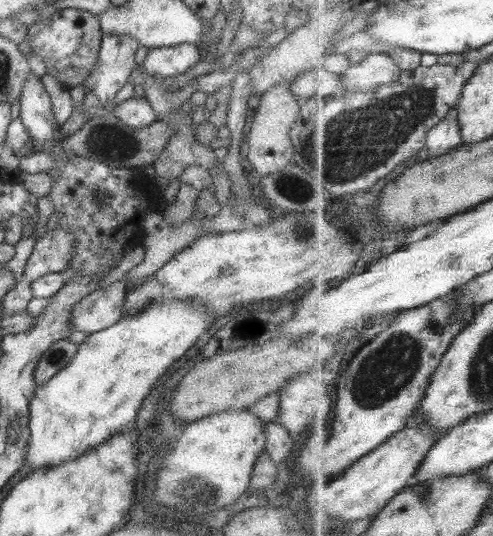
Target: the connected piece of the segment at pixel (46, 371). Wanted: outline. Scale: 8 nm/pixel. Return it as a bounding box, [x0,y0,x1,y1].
[33,339,77,384]

